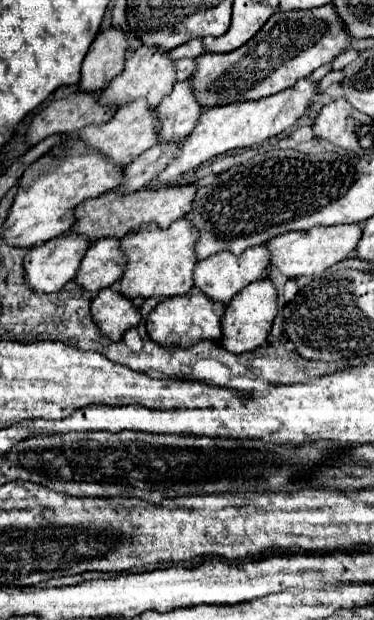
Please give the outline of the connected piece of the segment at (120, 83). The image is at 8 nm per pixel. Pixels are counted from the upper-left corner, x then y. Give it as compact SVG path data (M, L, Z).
M139 46L127 60L125 60L125 70L99 94L99 102L105 106L123 106L127 102L133 102L137 98L145 98L153 108L159 106L163 96L171 92L175 84L175 64L161 52L159 48L149 48L149 46Z

